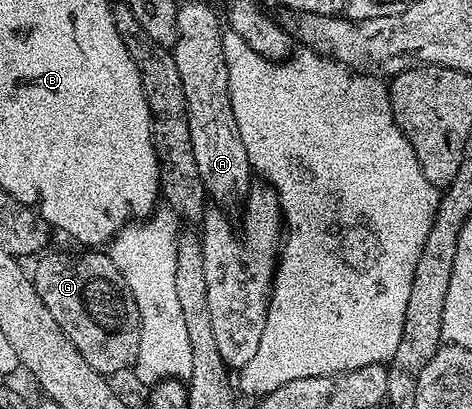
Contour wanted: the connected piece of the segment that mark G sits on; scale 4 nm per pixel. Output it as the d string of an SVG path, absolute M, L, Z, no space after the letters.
M98 249L79 252L79 255L43 254L32 267L36 293L40 293L40 301L56 317L56 325L68 333L68 341L80 349L80 357L92 369L107 377L114 377L117 371L129 372L140 353L140 313L136 301L109 254Z

